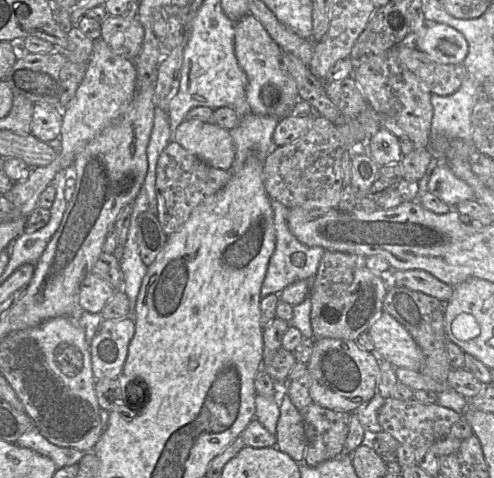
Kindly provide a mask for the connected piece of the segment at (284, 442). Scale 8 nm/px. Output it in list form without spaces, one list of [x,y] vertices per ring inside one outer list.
[[[282,390],[279,395],[280,415],[276,427],[276,447],[300,462],[305,457],[306,436],[303,417],[291,402],[287,393]]]

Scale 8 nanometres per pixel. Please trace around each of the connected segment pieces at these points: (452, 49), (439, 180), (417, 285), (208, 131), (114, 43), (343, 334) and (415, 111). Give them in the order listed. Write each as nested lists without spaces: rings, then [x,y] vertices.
[[[426,20],[413,36],[413,44],[440,64],[461,64],[468,54],[468,43],[461,32],[433,21]]]
[[[438,160],[438,165],[430,176],[428,191],[451,208],[455,208],[461,201],[474,199],[472,188],[455,176],[443,160]]]
[[[389,270],[382,274],[386,275],[390,287],[406,287],[412,291],[420,291],[445,303],[453,295],[453,287],[424,270]]]
[[[185,119],[177,127],[173,140],[209,165],[231,170],[235,145],[229,131],[211,122]]]
[[[107,15],[101,22],[101,36],[109,47],[127,59],[133,60],[140,52],[144,28],[137,17]]]
[[[326,250],[310,291],[313,338],[356,341],[383,312],[388,290],[384,276],[375,274],[366,266],[365,256]]]
[[[397,45],[373,55],[352,74],[367,103],[380,118],[382,127],[397,136],[408,137],[415,148],[428,148],[433,107],[430,93],[398,60]]]

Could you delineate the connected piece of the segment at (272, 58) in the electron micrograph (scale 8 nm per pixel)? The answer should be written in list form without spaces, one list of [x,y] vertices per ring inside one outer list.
[[[246,15],[236,23],[234,51],[240,67],[247,75],[246,100],[251,111],[278,119],[289,116],[299,100],[296,82],[282,65],[282,49],[254,15]]]

